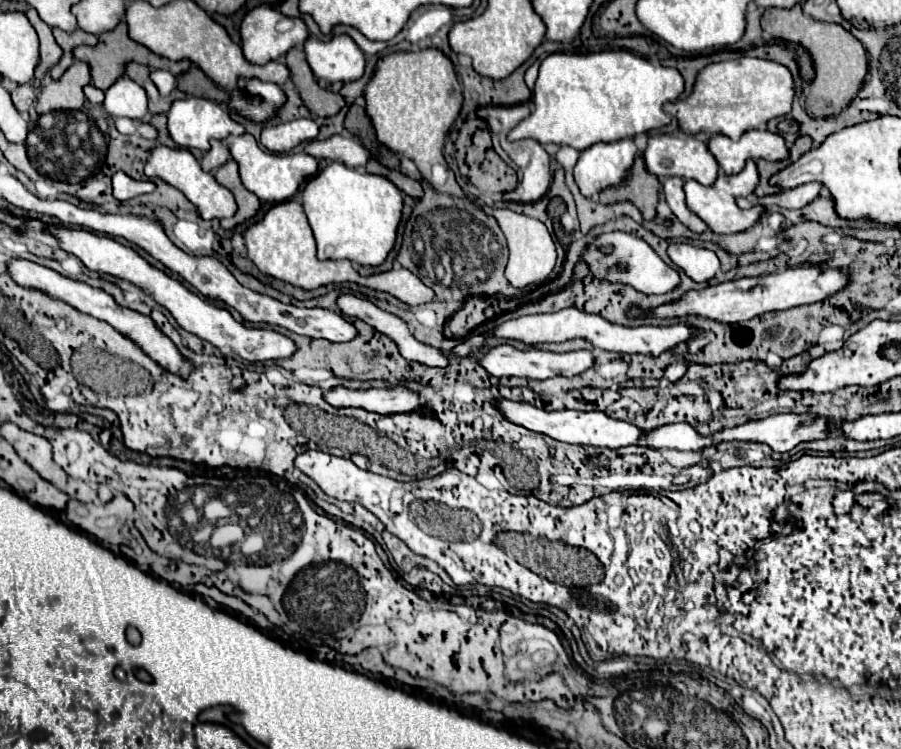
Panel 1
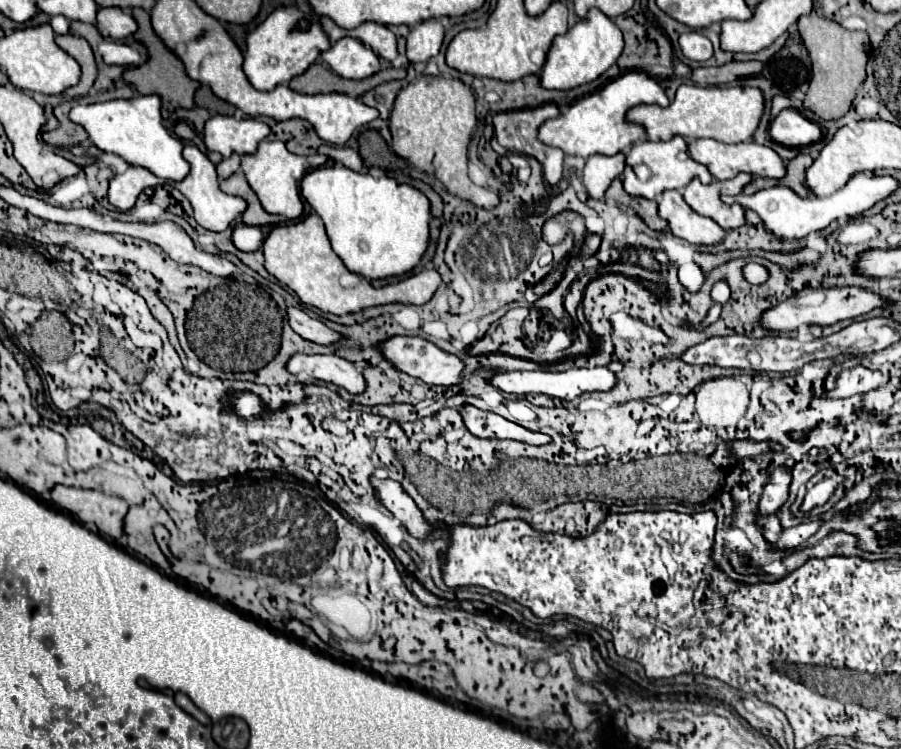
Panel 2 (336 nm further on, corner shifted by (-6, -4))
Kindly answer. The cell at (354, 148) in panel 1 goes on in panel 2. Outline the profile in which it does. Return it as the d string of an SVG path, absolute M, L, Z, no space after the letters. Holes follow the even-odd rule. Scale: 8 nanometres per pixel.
M323 144L323 146L319 146L317 152L333 158L337 164L341 164L341 166L345 166L345 168L351 168L353 172L361 172L361 170L363 170L363 160L361 160L361 156L359 156L353 148Z

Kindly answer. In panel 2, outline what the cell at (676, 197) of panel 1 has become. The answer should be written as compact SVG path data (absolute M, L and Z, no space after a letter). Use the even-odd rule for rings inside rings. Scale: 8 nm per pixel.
M665 190L657 210L659 216L669 222L671 232L691 244L719 244L725 236L725 230L717 222L689 208L679 190Z

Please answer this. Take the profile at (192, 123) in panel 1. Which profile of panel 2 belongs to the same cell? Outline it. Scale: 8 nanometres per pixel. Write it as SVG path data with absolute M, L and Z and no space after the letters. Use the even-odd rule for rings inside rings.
M211 116L205 124L205 146L207 150L219 152L225 158L233 152L255 154L263 138L267 138L271 128L255 118L237 120L233 116Z

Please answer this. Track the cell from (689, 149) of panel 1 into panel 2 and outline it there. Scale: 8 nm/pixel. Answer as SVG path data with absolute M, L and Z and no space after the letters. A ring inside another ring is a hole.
M675 136L667 142L651 142L651 140L645 140L645 142L635 142L627 154L627 166L625 166L625 172L623 172L623 186L625 186L625 192L629 192L631 196L639 196L639 198L649 198L649 200L655 200L657 196L663 194L663 190L679 190L683 186L687 186L693 178L699 178L703 184L711 182L711 174L709 170L695 162L689 154L687 154L687 144L681 136ZM637 164L645 164L649 170L651 170L651 178L647 182L641 182L633 168Z

